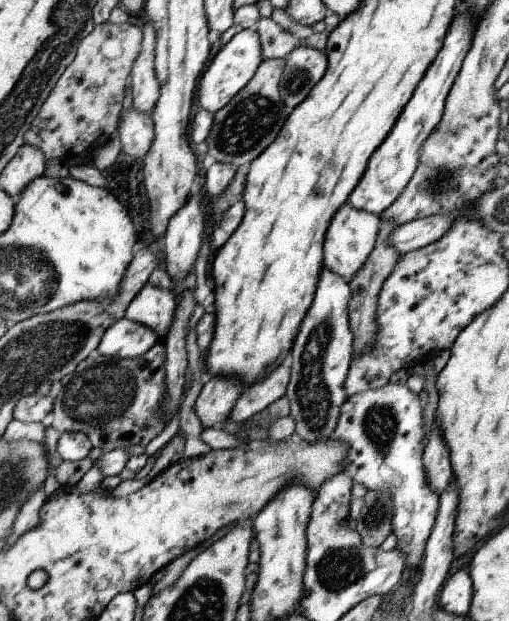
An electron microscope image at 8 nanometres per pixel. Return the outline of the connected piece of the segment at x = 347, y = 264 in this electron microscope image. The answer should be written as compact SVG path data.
M348 200L345 201L334 212L330 220L325 240L323 243L323 254L325 267L329 267L333 272L351 279L353 275L363 266L367 257L375 248L378 230L382 220L376 214L364 210L357 210Z

